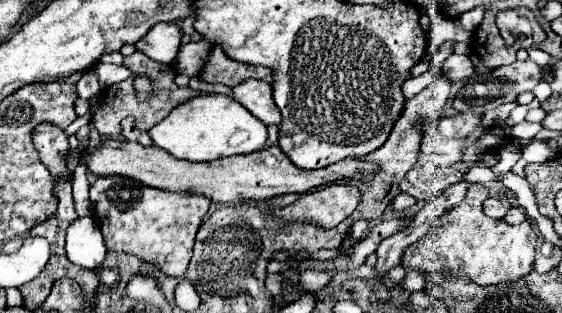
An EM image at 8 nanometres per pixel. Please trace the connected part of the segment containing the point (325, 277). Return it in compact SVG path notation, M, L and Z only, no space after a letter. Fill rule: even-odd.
M306 271L300 275L300 283L298 283L298 291L302 293L316 293L320 291L332 277L334 273L320 273L320 271Z

